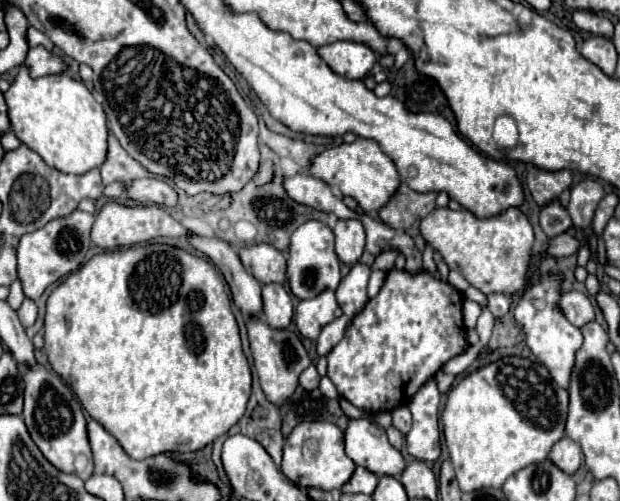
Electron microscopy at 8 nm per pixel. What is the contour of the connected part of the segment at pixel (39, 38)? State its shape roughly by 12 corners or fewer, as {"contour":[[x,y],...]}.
{"contour":[[28,28],[28,46],[44,46],[46,50],[54,48],[44,32]]}

